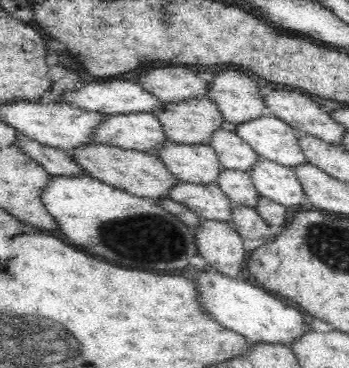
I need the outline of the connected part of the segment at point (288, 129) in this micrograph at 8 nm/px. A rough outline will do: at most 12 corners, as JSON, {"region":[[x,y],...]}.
{"region":[[272,114],[235,133],[261,159],[308,164],[299,130]]}

